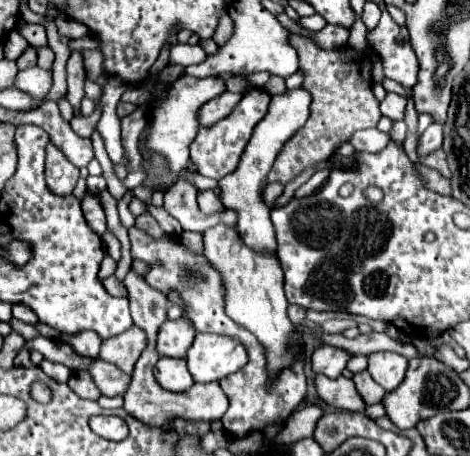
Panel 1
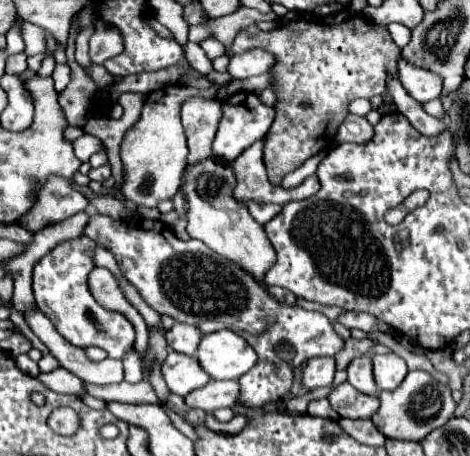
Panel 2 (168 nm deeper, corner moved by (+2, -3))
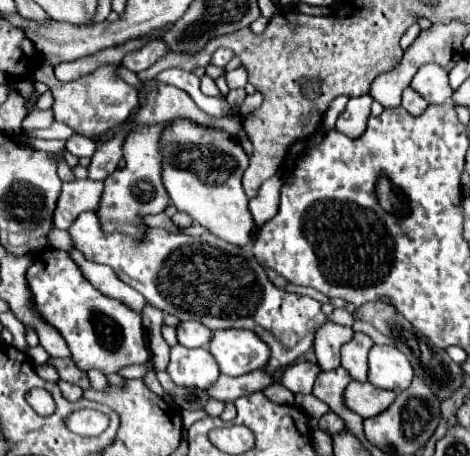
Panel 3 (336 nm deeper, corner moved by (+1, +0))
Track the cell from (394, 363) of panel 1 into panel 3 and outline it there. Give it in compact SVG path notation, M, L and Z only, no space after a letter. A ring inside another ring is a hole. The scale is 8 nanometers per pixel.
M373 345L369 351L369 375L367 381L375 387L403 391L411 385L413 369L405 353L393 345Z

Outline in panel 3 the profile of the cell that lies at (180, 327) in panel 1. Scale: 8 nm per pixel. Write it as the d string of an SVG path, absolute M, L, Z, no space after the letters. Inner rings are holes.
M183 321L177 325L177 339L185 347L207 347L207 339L211 341L211 329L197 321Z

